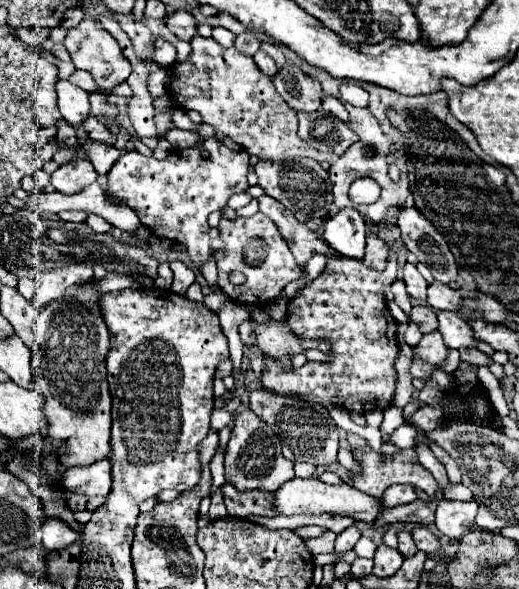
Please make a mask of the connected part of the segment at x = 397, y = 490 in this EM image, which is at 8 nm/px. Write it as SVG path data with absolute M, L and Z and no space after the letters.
M390 485L390 489L386 489L386 493L382 495L382 503L386 507L406 505L406 503L412 503L414 499L418 499L418 495L412 485Z

